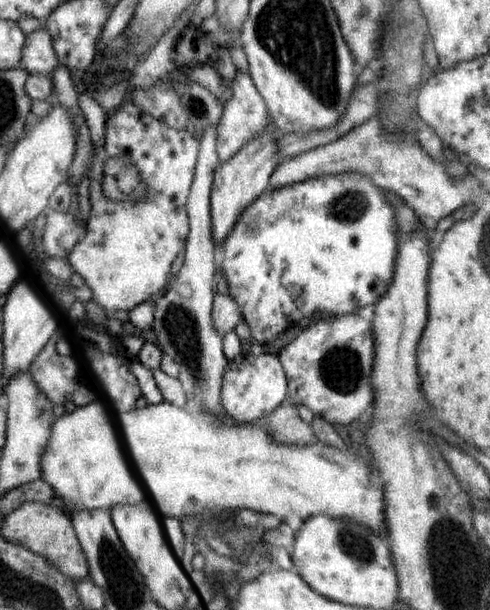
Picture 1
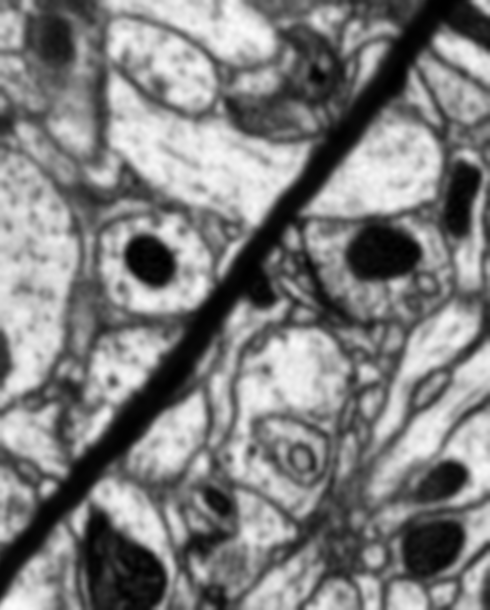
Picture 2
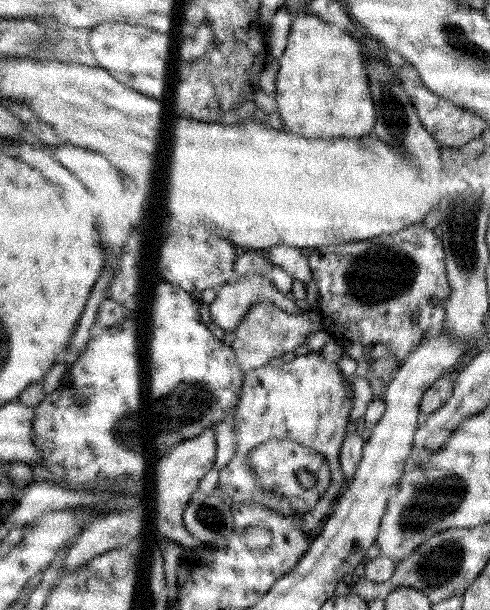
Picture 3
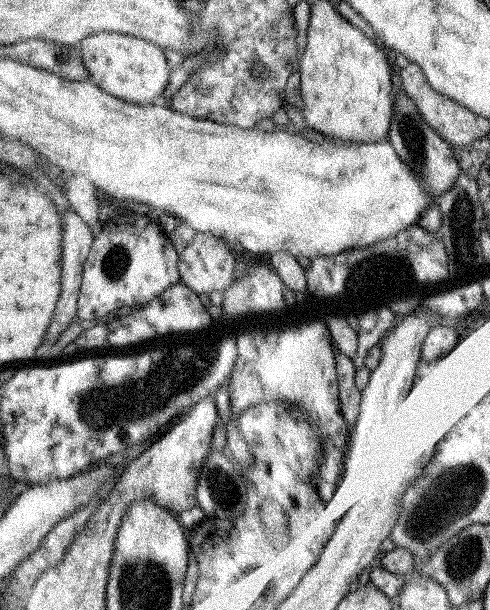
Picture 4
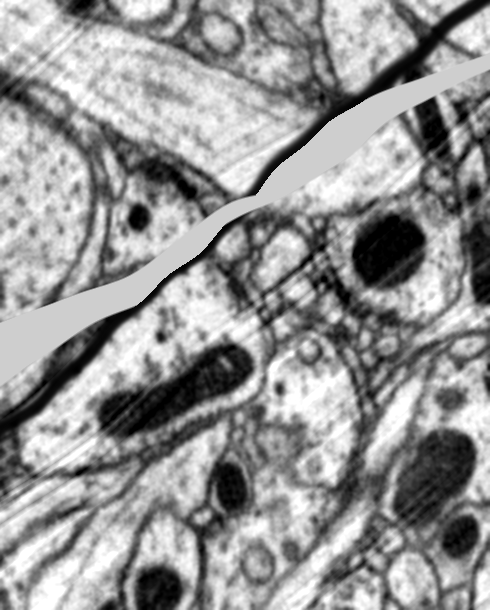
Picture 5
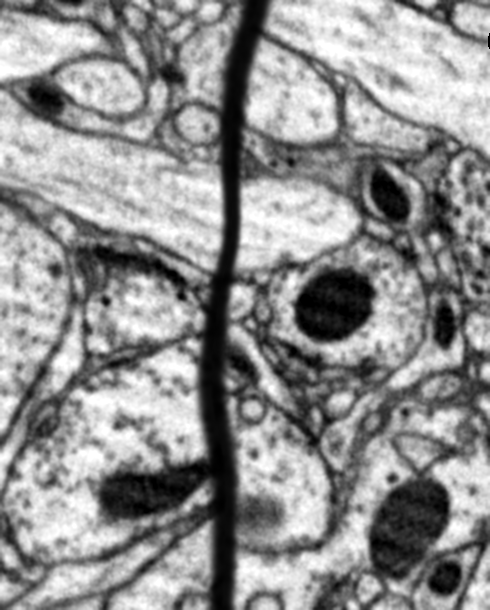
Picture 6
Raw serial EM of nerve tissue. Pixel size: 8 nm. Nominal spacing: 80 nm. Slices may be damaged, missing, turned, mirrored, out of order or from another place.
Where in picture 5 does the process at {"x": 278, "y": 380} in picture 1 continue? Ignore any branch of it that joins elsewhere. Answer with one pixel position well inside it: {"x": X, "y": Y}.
{"x": 230, "y": 245}

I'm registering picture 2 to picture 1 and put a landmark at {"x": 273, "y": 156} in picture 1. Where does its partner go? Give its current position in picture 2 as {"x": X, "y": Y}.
{"x": 148, "y": 443}

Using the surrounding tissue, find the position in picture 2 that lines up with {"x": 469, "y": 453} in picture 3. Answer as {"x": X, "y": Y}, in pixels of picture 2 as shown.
{"x": 465, "y": 441}

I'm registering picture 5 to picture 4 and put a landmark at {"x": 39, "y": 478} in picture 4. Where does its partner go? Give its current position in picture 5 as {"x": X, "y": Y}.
{"x": 55, "y": 468}

